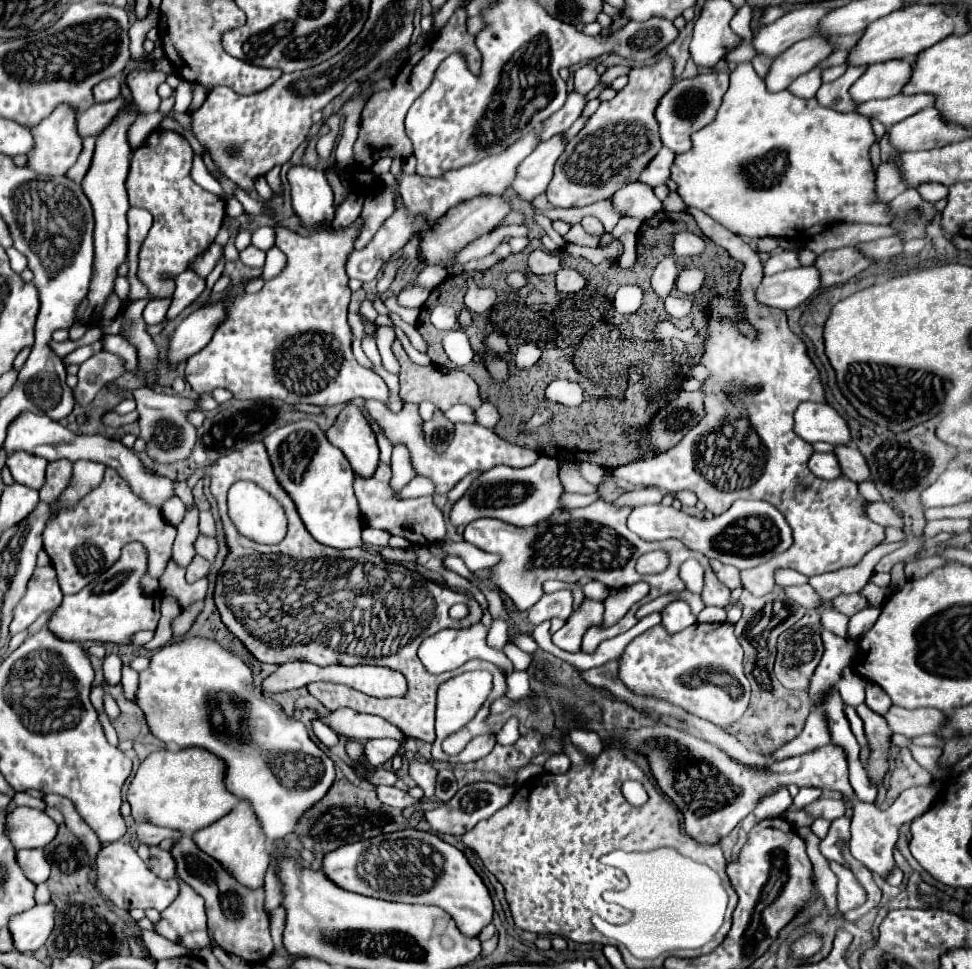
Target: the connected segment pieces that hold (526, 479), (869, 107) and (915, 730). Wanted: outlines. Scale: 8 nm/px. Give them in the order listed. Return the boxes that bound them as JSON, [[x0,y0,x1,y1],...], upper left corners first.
[[450,455,564,527],[858,93,934,127],[884,705,948,739]]

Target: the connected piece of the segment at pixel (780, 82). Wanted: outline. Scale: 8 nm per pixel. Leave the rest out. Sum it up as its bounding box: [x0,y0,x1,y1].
[766,37,834,91]

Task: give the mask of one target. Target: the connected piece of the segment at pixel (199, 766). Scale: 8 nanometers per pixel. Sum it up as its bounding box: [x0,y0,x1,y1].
[128,749,238,833]

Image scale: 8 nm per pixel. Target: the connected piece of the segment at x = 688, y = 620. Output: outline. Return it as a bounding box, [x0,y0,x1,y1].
[662,601,696,633]

